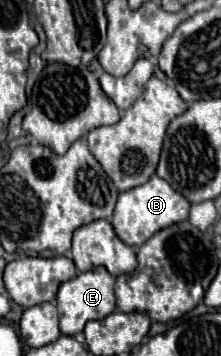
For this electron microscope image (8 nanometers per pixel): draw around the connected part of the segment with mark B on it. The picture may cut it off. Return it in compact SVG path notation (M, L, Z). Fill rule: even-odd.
M153 174L149 178L149 182L131 188L127 192L119 194L111 224L115 228L115 234L127 244L127 246L141 246L145 240L149 240L155 232L171 226L171 224L179 224L183 220L187 220L189 216L189 200L175 192L167 180L159 178L157 174Z

